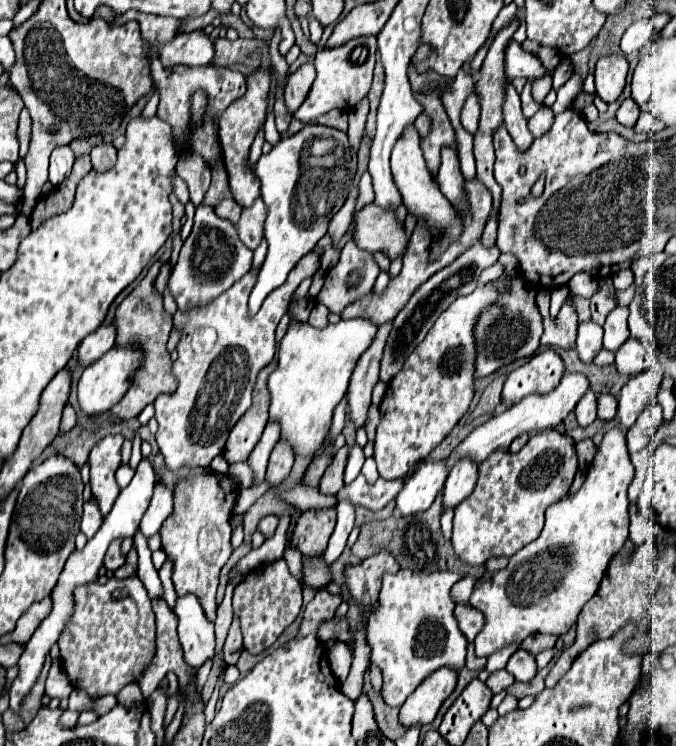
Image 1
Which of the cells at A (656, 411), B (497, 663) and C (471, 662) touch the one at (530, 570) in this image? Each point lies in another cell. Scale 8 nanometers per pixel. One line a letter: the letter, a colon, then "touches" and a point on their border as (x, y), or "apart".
A: touches (626, 442)
B: touches (501, 649)
C: touches (475, 651)

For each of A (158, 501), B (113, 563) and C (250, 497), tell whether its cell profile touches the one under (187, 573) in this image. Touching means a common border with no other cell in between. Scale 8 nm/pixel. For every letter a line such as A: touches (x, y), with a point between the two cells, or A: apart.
A: touches (170, 514)
B: apart
C: touches (235, 503)

